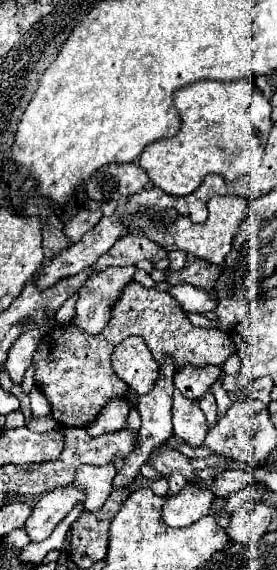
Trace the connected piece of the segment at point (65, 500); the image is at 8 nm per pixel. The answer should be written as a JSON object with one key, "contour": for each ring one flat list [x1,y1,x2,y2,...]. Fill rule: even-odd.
{"contour":[[74,485,44,493,42,499,34,505,32,515,24,525,30,539,44,541,54,531,54,527,74,509,74,505,84,503,84,499,86,499,86,491]]}

